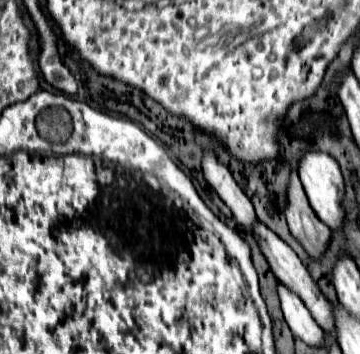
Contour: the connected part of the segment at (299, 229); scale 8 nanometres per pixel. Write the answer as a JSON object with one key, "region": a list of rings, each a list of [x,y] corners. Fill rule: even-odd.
{"region":[[[297,170],[289,174],[289,188],[287,188],[287,206],[285,206],[285,218],[289,224],[291,234],[303,244],[307,254],[313,258],[319,258],[319,254],[327,248],[331,230],[317,218],[313,208],[309,206],[309,200],[303,192],[303,186],[299,182]],[[315,238],[317,242],[313,244]]]}

